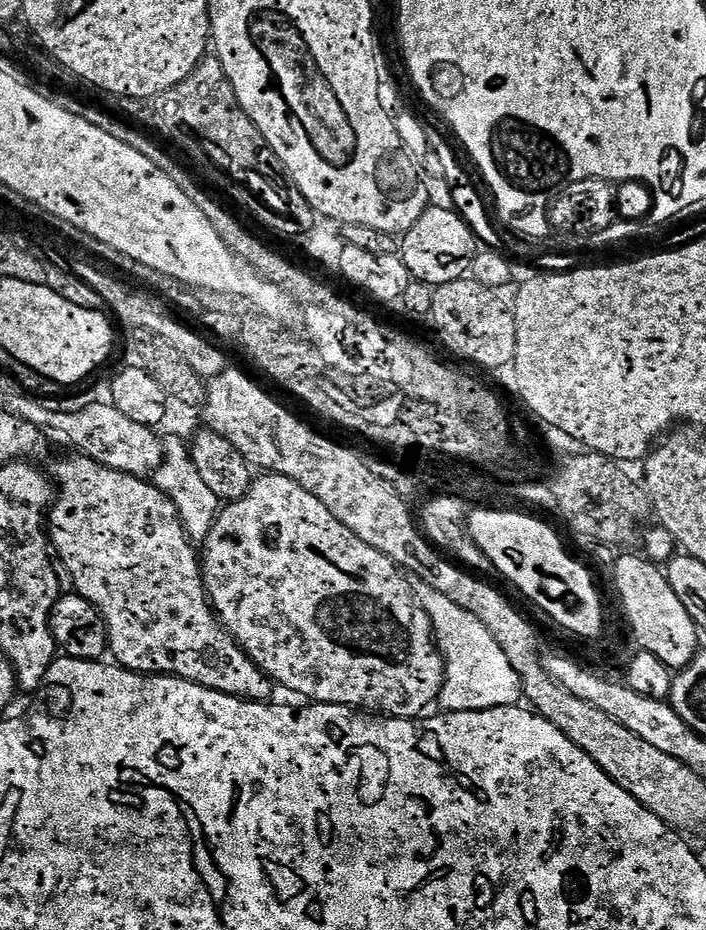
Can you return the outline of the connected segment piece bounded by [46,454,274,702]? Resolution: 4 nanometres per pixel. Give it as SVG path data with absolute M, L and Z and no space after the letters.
M83 454L64 456L52 468L52 476L56 479L56 501L52 504L52 513L46 516L46 535L50 541L51 551L55 559L68 571L72 579L75 595L86 598L99 610L104 625L108 628L108 646L110 656L121 668L129 668L132 672L145 674L163 674L166 676L180 676L184 680L194 682L198 686L206 686L210 690L218 690L222 694L239 696L241 700L267 701L274 689L273 681L269 680L253 660L248 658L243 648L232 639L227 628L223 627L209 601L208 593L204 590L202 575L202 560L197 549L190 543L189 536L184 532L183 522L174 502L160 488L147 479L132 476L129 472L119 472L110 466L102 466L98 461L91 460Z

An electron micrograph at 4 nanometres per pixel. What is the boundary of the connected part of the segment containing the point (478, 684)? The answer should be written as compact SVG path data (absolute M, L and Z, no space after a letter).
M417 583L414 591L417 602L430 618L436 647L444 658L444 685L440 688L439 707L446 712L477 712L519 705L522 700L520 678L490 634L490 630L486 630L486 626L482 626L482 622L478 622L474 614L462 610L462 606L450 602L446 594L438 594L438 590L434 590L430 585Z

